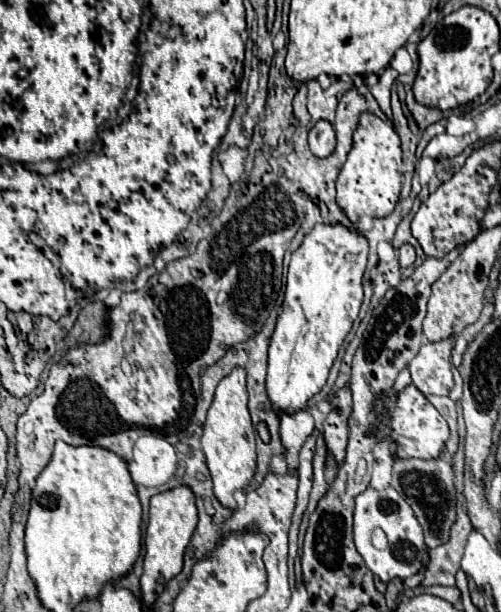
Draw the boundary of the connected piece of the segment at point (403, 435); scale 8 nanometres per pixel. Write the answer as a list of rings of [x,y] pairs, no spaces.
[[[415,384],[407,386],[403,392],[393,396],[389,402],[381,404],[385,410],[391,412],[391,436],[399,442],[397,458],[439,458],[447,438],[449,426],[445,418],[425,400],[425,396],[415,388]]]

